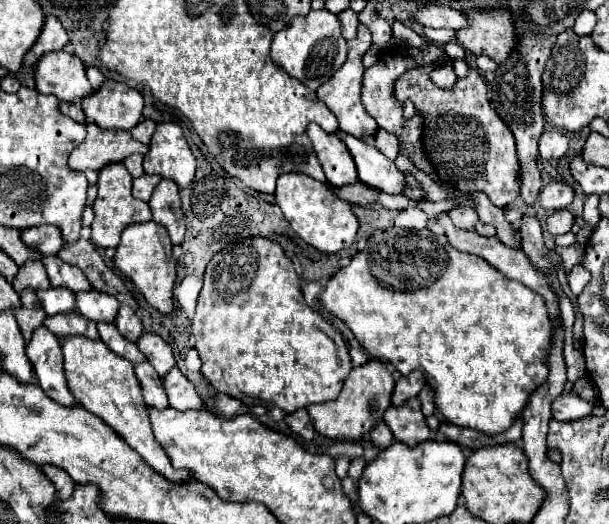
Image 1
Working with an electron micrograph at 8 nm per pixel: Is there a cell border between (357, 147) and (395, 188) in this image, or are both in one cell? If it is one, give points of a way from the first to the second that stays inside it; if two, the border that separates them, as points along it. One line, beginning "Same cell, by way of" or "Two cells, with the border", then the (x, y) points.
Same cell, by way of (377, 165)

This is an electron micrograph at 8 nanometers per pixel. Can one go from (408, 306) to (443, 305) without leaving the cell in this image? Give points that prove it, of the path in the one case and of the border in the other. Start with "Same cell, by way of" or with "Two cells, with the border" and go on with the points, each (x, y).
Same cell, by way of (426, 300)

